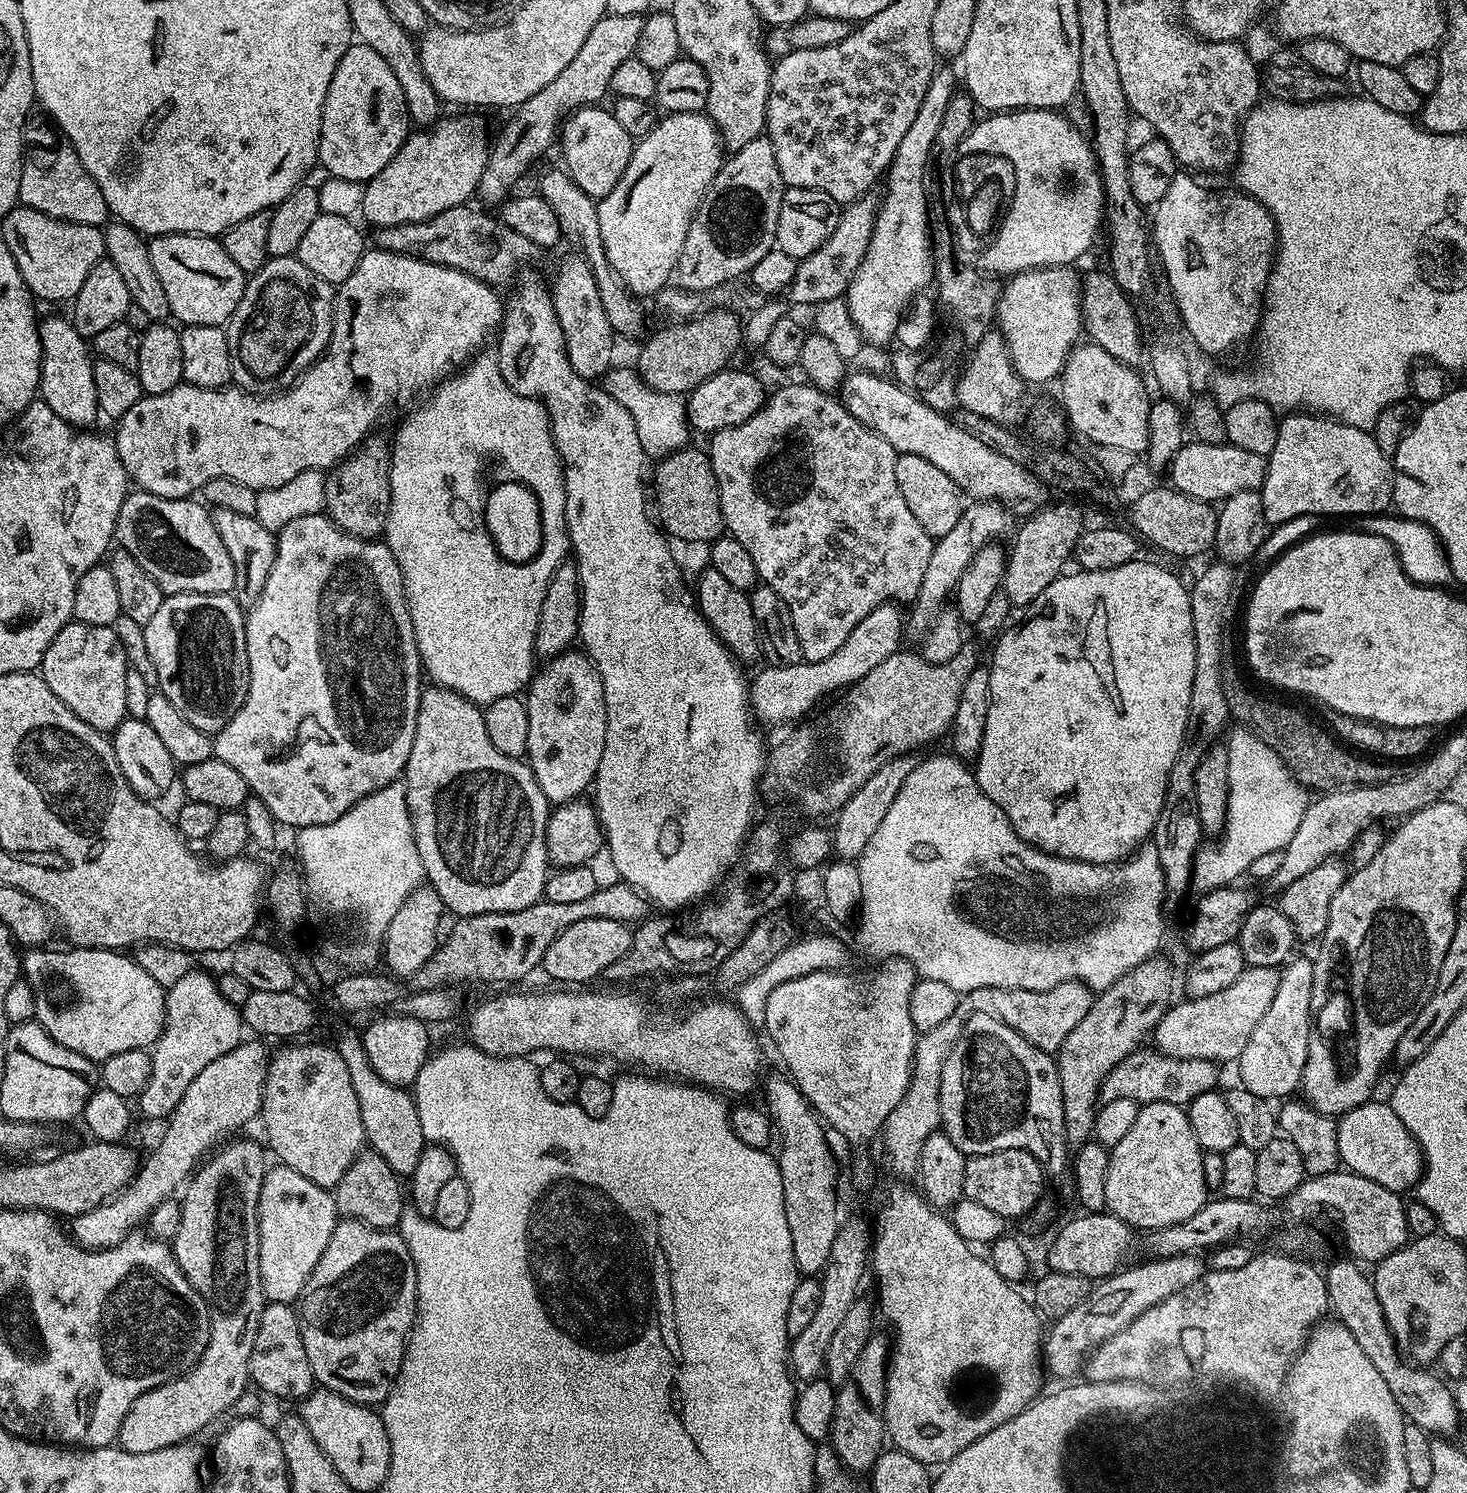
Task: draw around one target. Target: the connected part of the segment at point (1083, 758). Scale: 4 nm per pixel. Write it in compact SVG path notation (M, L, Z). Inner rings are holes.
M1143 558L1131 560L1130 563L1122 566L1114 566L1110 570L1075 571L1057 576L1056 580L1050 582L1050 586L1046 586L1046 590L1042 590L1042 594L1038 594L1038 598L1034 598L1034 602L1028 605L1023 613L1023 616L1025 616L1021 624L1016 624L1013 628L1011 626L1005 627L999 633L998 639L1000 641L997 642L996 649L992 652L992 664L990 663L988 668L990 674L990 714L986 714L986 734L982 738L980 755L974 761L974 771L978 786L1000 807L1002 814L1006 814L1010 826L1014 826L1017 834L1028 844L1033 844L1036 848L1041 848L1043 852L1049 852L1052 856L1061 856L1063 860L1081 860L1087 864L1114 864L1131 856L1141 844L1151 837L1152 831L1155 830L1160 811L1164 805L1170 766L1174 766L1174 758L1184 741L1184 727L1188 724L1190 690L1194 682L1194 658L1196 657L1194 654L1196 643L1194 642L1194 630L1192 629L1192 598L1186 584L1184 588L1183 582L1174 573L1167 572L1162 565L1151 564L1150 561L1143 560Z

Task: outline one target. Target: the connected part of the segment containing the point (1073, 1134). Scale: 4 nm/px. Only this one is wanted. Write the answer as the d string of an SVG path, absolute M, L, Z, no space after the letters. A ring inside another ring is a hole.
M1160 959L1147 960L1099 993L1086 1017L1066 1036L1056 1053L1069 1145L1079 1146L1093 1139L1092 1127L1096 1121L1101 1082L1118 1062L1122 1062L1122 1058L1141 1047L1140 1042L1147 1034L1149 1037L1156 1023L1174 1003L1176 974L1166 961Z

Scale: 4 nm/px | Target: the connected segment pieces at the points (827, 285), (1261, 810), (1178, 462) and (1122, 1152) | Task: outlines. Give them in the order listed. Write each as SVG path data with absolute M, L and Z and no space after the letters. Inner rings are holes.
M872 194L853 200L841 211L838 226L834 226L834 234L814 250L804 260L796 265L796 273L792 279L790 294L796 304L811 304L817 306L827 300L838 299L847 293L850 282L860 266L870 246L876 216L878 213L878 200Z
M1243 726L1233 727L1231 732L1232 737L1227 737L1226 740L1230 754L1230 794L1228 813L1219 833L1220 841L1217 844L1201 843L1196 851L1196 858L1192 861L1190 884L1193 889L1197 888L1197 893L1200 894L1213 892L1215 888L1222 888L1239 881L1236 879L1240 875L1244 876L1250 864L1257 861L1262 854L1285 848L1290 838L1294 838L1294 830L1298 830L1298 822L1302 822L1302 814L1306 814L1310 803L1310 796L1304 785L1299 784L1273 748L1266 746L1266 742L1259 740L1254 733Z
M1188 442L1178 450L1170 463L1172 470L1171 487L1196 500L1223 502L1234 494L1254 492L1264 485L1268 461L1258 454L1250 454L1250 450L1242 450L1229 444L1202 444Z
M1150 1102L1149 1104L1140 1105L1138 1118L1134 1118L1134 1126L1130 1126L1130 1134L1122 1137L1122 1142L1118 1142L1110 1150L1108 1158L1108 1173L1106 1174L1106 1208L1113 1216L1117 1216L1122 1222L1126 1222L1133 1230L1140 1228L1165 1228L1174 1222L1182 1222L1182 1218L1190 1218L1190 1214L1195 1214L1201 1206L1209 1199L1210 1189L1202 1178L1202 1158L1204 1152L1201 1149L1198 1138L1194 1138L1194 1130L1188 1121L1187 1111L1181 1105L1171 1104L1170 1102Z

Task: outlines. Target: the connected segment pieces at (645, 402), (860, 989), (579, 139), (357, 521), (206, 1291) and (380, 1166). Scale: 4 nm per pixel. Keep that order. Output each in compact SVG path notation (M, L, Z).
M632 366L609 368L602 377L602 387L606 394L614 398L614 402L626 406L630 418L634 418L634 430L638 430L638 442L642 442L645 457L663 458L689 443L690 425L683 395L674 392L656 392L653 388L647 388L640 373Z
M884 958L869 972L829 970L811 972L774 986L762 1013L764 1028L778 1055L788 1067L787 1075L831 1128L854 1144L872 1139L883 1129L890 1111L908 1089L918 1033L910 1022L910 994L916 981L916 967L909 960Z
M581 106L563 121L558 132L558 148L559 144L564 155L563 167L572 181L586 195L603 198L618 186L618 178L622 178L632 157L634 138L622 130L618 118L614 118L607 107Z
M376 438L369 439L348 459L341 460L326 476L324 507L328 519L352 536L379 537L388 527L391 465L389 445L379 444Z
M233 1139L231 1142L228 1142L233 1142L233 1144L225 1143L211 1159L201 1163L199 1167L195 1169L191 1179L187 1181L186 1187L183 1189L183 1192L185 1191L184 1196L182 1195L182 1199L180 1200L178 1234L170 1241L173 1257L178 1267L180 1267L182 1274L188 1279L190 1286L194 1288L198 1295L203 1296L205 1301L210 1302L208 1345L206 1346L204 1353L200 1355L200 1359L195 1361L195 1363L187 1369L186 1374L173 1376L172 1379L167 1380L166 1383L159 1384L156 1388L151 1388L146 1394L139 1396L134 1402L134 1406L130 1406L130 1410L126 1410L126 1418L122 1418L118 1444L119 1447L126 1449L130 1454L150 1454L154 1450L166 1450L175 1444L183 1444L191 1441L193 1438L196 1438L192 1436L198 1435L207 1424L214 1423L231 1404L238 1403L240 1395L244 1392L244 1387L249 1387L250 1377L248 1375L248 1367L250 1366L250 1354L254 1350L254 1338L258 1334L258 1322L262 1318L262 1310L266 1303L264 1291L262 1290L262 1278L260 1277L260 1195L262 1194L262 1182L264 1181L264 1173L266 1171L266 1163L264 1164L264 1152L266 1156L266 1148L263 1143L260 1143L261 1145L255 1144L252 1140L235 1140L236 1139Z
M371 1150L361 1151L356 1161L342 1174L336 1183L334 1195L336 1210L341 1217L350 1220L360 1220L371 1228L392 1230L400 1223L400 1215L406 1207L406 1192L400 1189L401 1177L397 1176L379 1154Z

